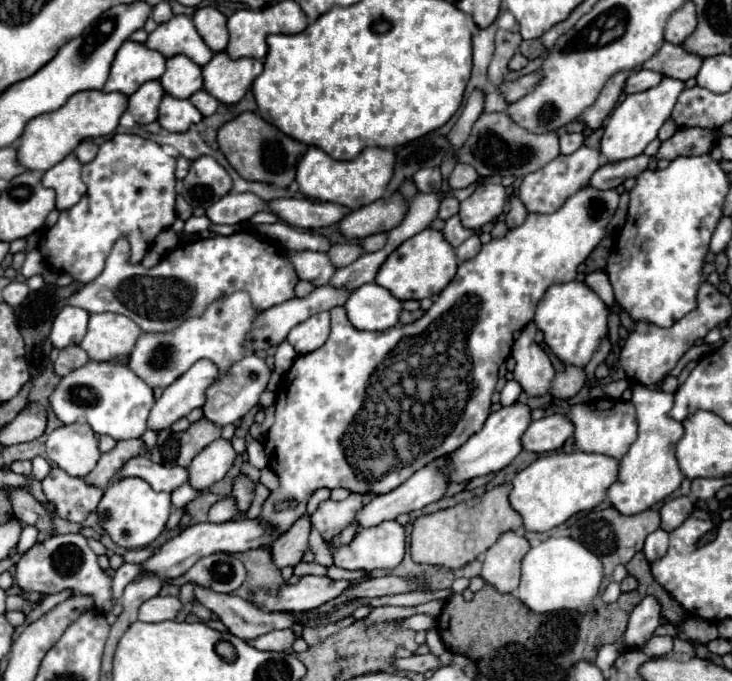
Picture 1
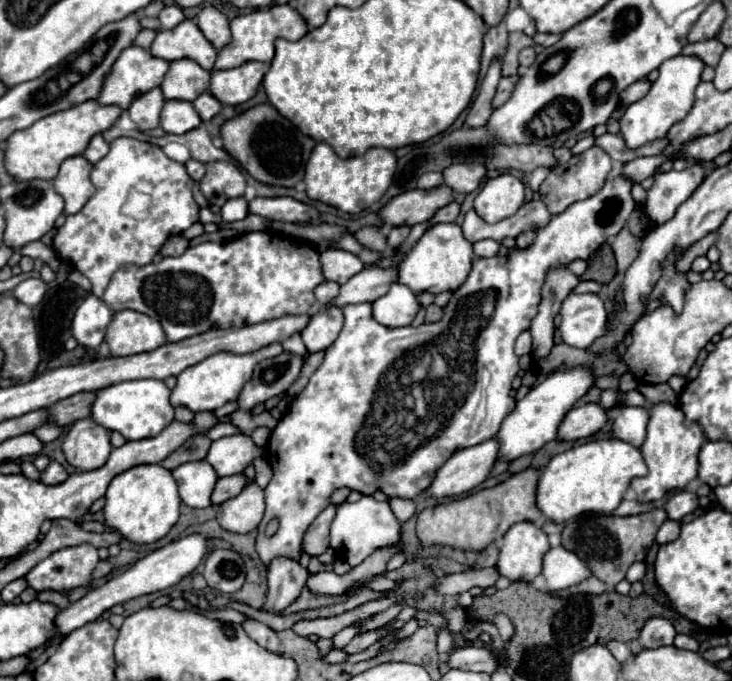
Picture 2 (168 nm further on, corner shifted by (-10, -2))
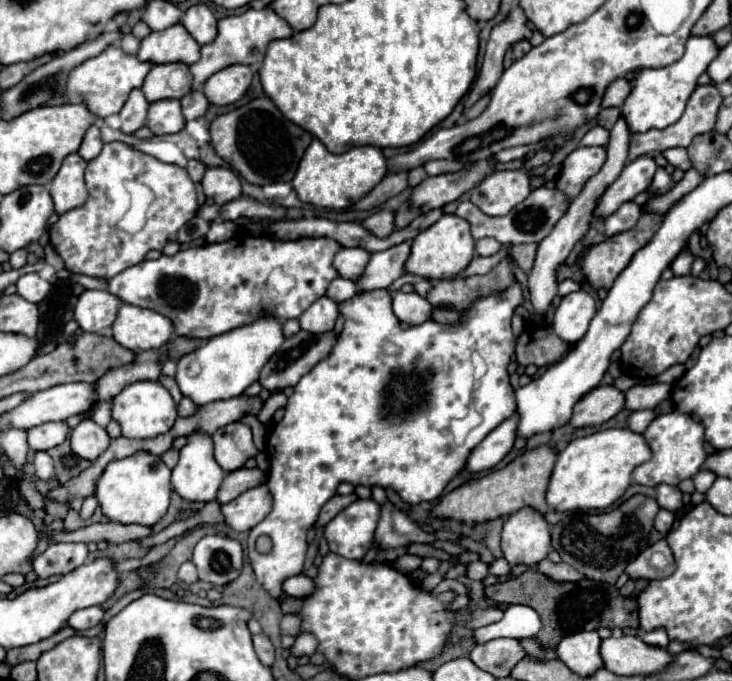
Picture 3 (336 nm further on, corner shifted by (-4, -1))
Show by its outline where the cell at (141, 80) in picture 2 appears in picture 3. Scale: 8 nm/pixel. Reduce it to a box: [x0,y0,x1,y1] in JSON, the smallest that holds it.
[49,44,153,118]

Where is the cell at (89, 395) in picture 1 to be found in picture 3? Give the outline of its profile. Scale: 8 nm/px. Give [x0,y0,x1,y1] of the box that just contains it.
[111,380,177,438]

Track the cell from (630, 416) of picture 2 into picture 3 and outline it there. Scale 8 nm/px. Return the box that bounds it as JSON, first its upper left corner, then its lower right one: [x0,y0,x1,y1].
[627,410,655,434]

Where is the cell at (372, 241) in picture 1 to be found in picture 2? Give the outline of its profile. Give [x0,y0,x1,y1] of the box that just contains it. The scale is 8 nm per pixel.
[387,225,409,249]

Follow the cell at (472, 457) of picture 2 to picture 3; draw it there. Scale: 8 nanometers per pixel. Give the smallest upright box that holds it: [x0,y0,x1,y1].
[463,414,517,474]

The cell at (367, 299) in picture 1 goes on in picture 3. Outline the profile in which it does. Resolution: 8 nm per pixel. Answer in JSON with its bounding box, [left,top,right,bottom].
[391,290,433,324]

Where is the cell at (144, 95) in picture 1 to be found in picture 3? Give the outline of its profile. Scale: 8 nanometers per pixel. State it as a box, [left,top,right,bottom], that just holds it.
[119,90,149,134]

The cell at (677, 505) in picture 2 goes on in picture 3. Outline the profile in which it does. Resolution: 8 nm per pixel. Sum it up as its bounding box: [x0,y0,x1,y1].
[655,484,683,512]

